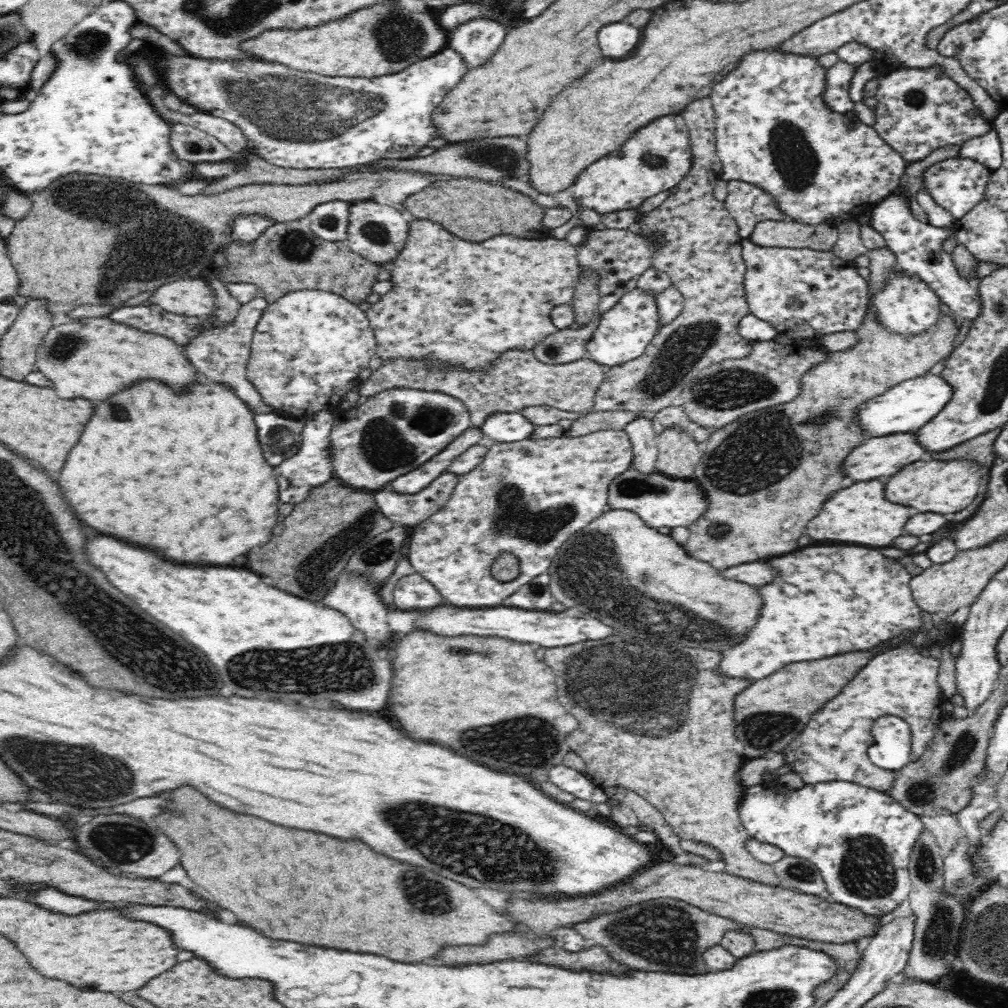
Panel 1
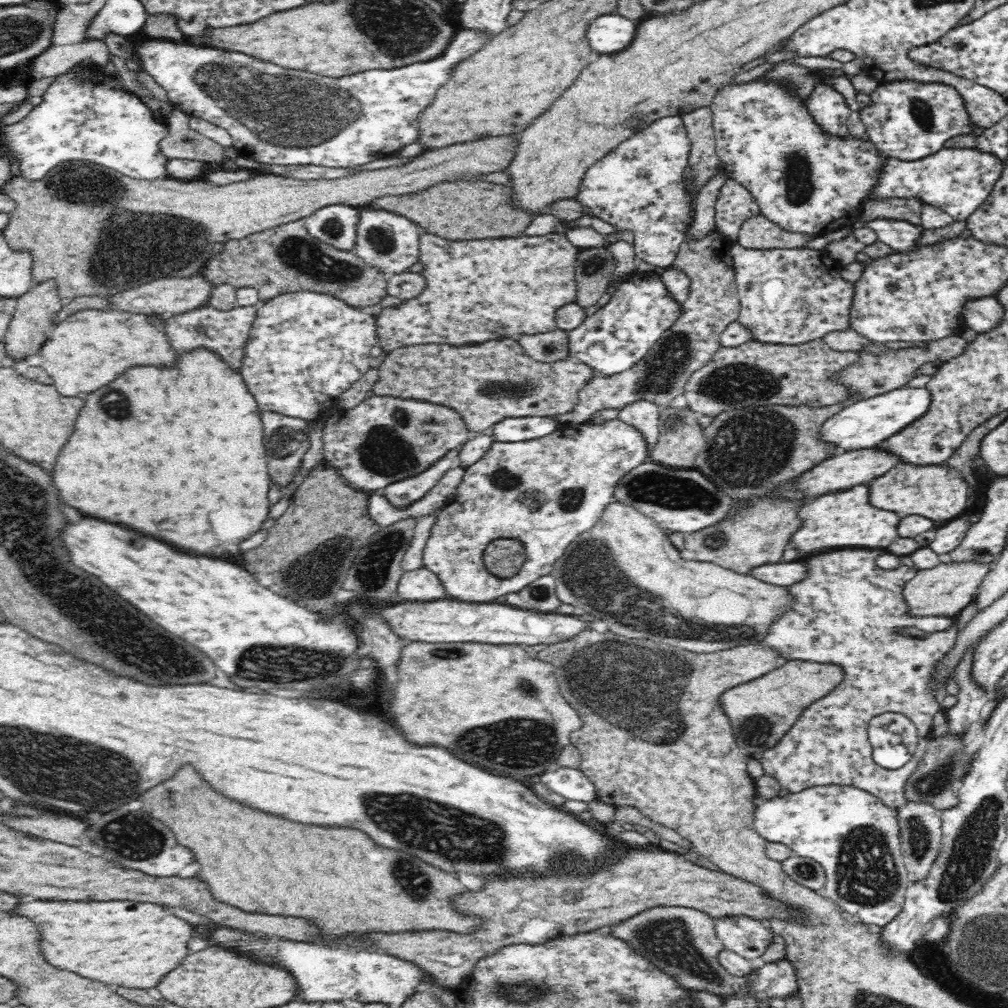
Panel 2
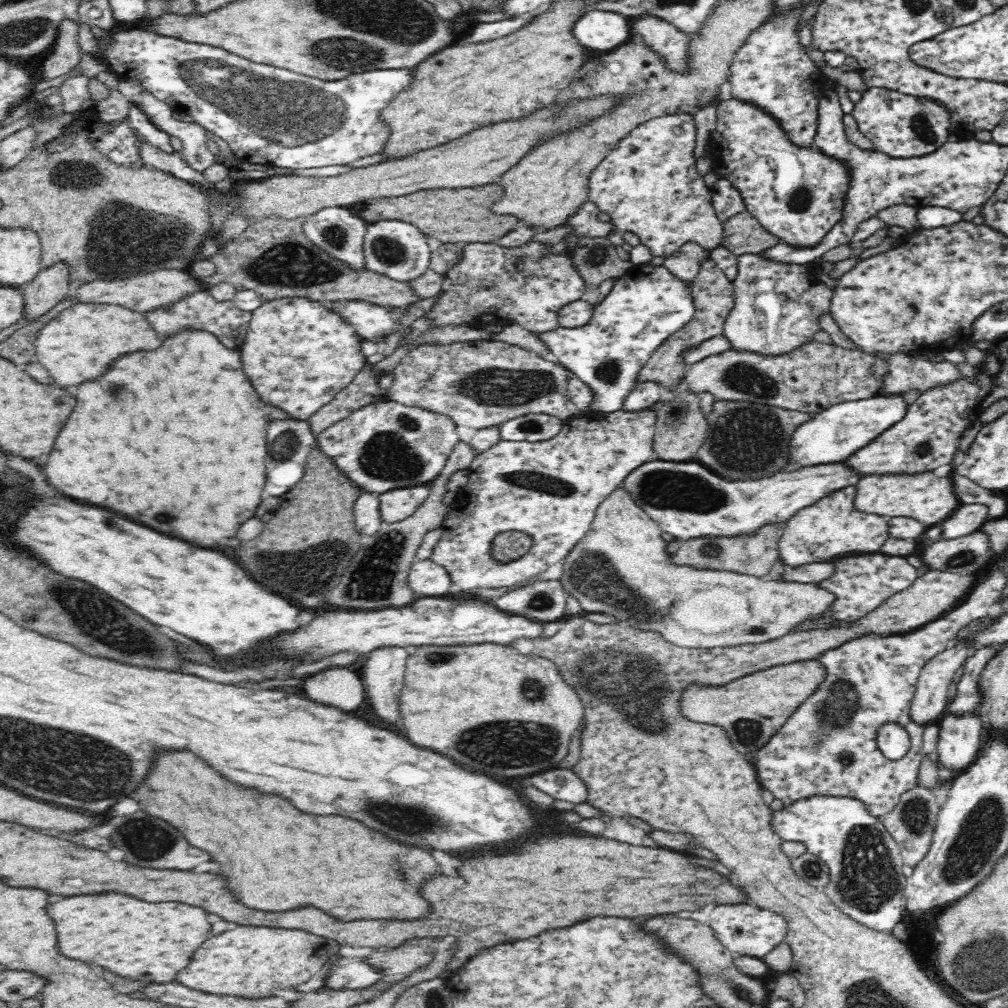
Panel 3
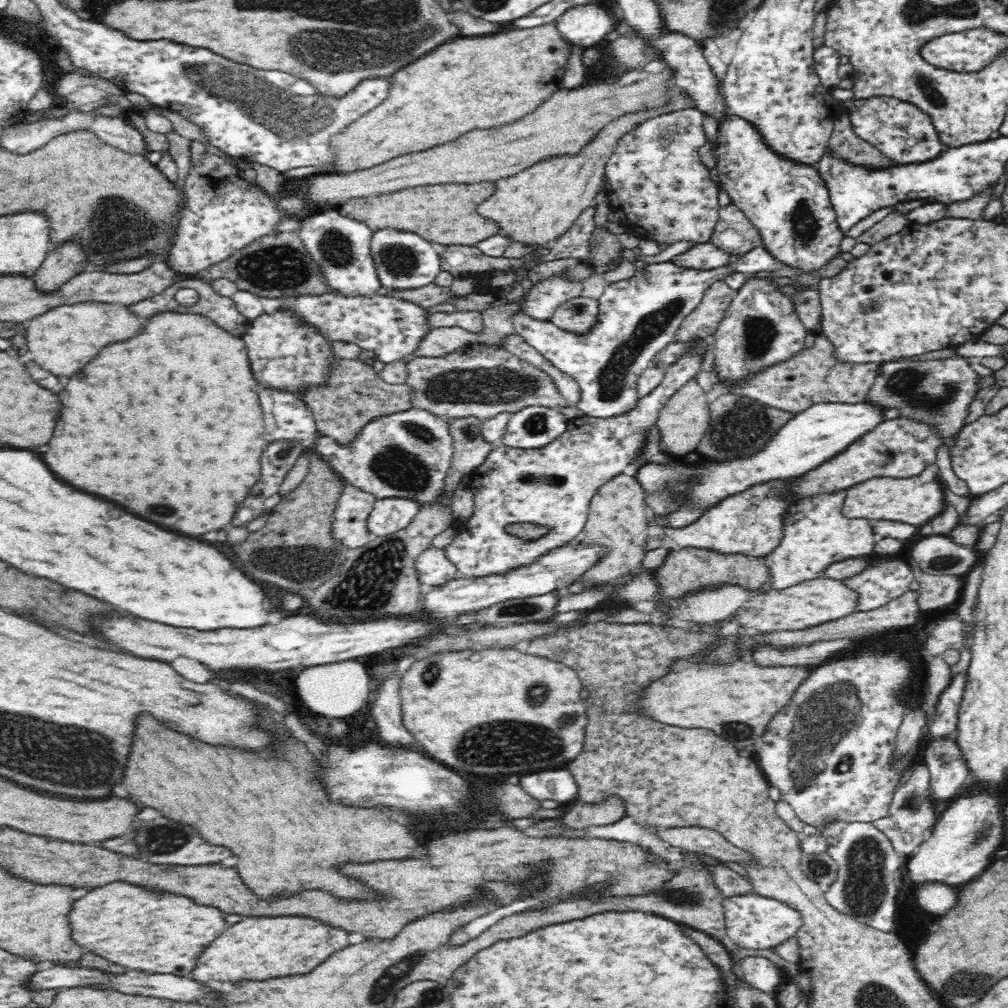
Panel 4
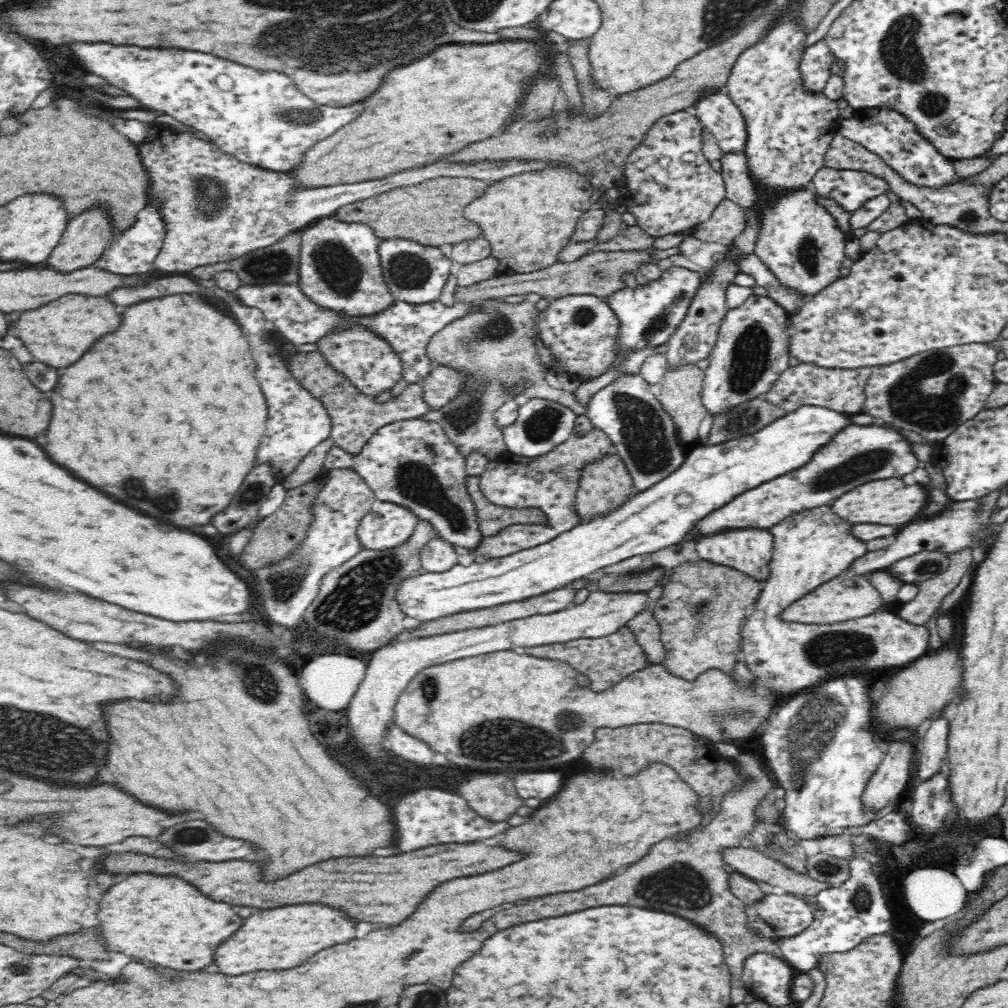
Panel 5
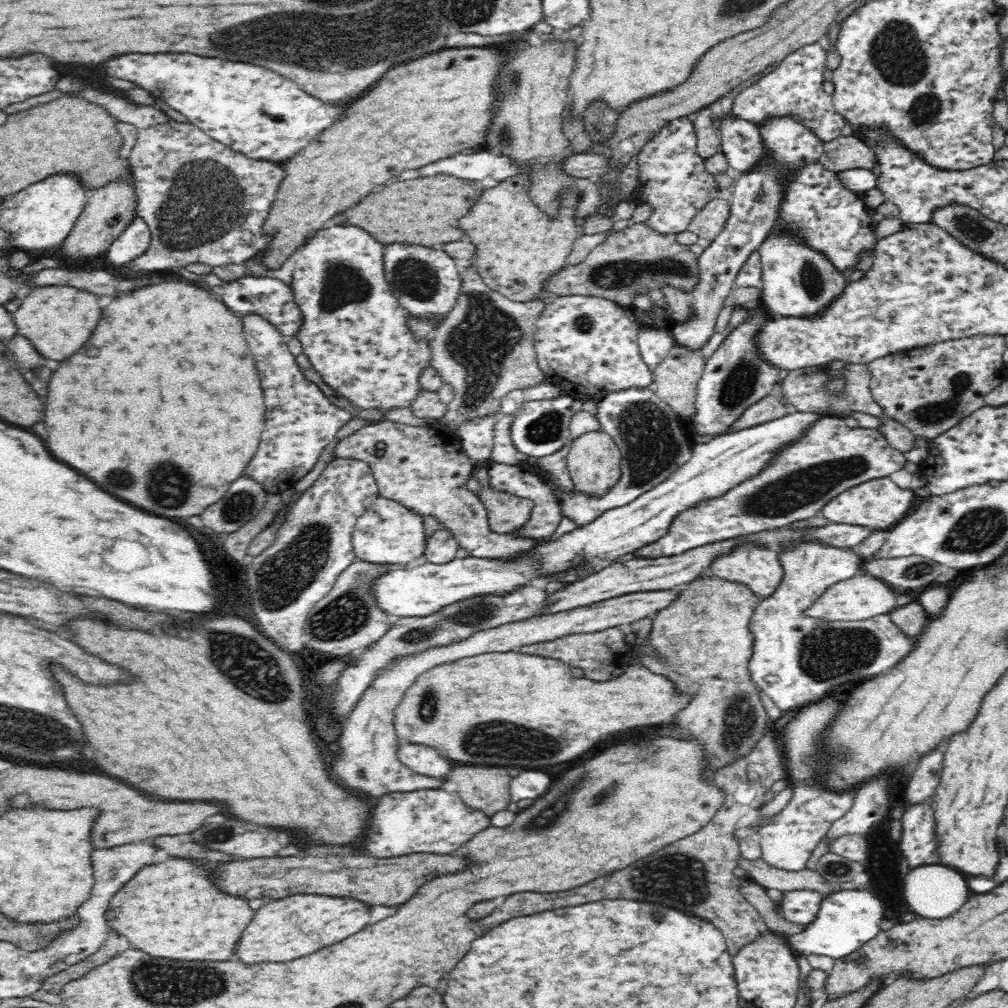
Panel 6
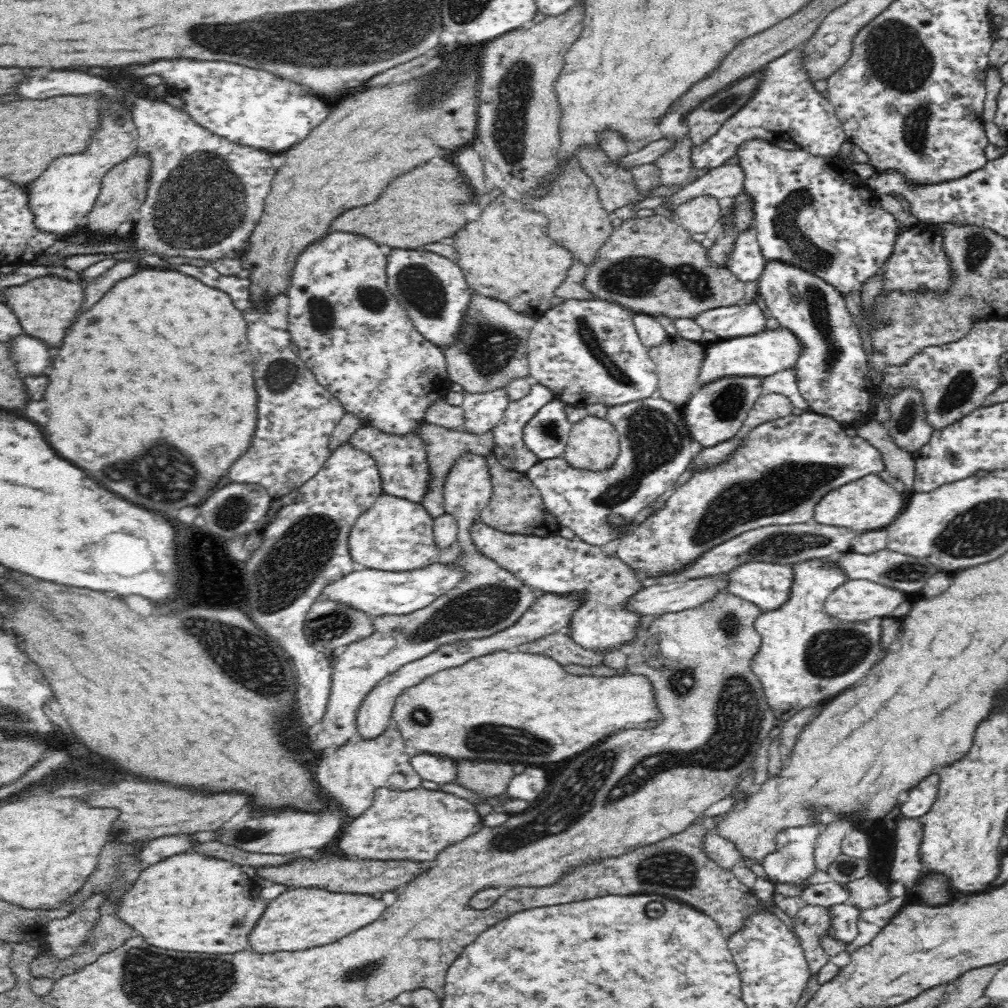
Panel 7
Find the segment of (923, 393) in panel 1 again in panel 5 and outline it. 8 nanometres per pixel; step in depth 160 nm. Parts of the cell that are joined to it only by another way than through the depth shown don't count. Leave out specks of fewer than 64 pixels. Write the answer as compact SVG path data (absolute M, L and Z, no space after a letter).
M801 406L798 410L786 413L777 421L762 427L762 430L754 434L714 446L697 443L688 448L684 462L675 472L645 491L634 495L620 509L608 513L605 517L598 517L586 523L580 522L578 526L559 534L550 542L505 557L484 562L474 561L469 566L456 564L450 570L439 573L416 574L401 582L397 588L397 601L406 616L425 623L461 612L492 608L509 602L520 602L562 587L570 587L575 580L584 578L600 568L616 564L620 560L626 560L638 554L652 554L666 546L678 544L679 541L685 540L685 536L699 520L721 509L739 494L779 476L804 468L803 466L810 462L815 452L833 441L838 431L855 424L854 415L854 413L836 412L825 406Z

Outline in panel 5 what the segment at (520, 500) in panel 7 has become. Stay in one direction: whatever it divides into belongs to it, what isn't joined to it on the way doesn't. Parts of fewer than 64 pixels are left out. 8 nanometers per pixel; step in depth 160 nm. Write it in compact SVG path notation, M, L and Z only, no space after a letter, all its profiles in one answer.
M469 476L466 480L466 490L474 509L478 529L485 536L492 536L496 532L512 525L542 525L547 524L546 515L536 508L510 509L490 503L480 491L479 477Z

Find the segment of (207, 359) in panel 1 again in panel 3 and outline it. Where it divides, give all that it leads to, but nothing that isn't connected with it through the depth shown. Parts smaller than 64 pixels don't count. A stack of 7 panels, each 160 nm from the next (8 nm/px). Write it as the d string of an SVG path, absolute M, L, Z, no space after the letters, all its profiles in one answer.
M203 289L184 297L169 307L162 307L146 314L148 314L148 322L154 326L154 330L160 336L172 336L180 330L182 332L188 332L188 330L202 332L204 330L216 336L224 346L234 346L232 349L241 348L243 345L252 316L251 312L240 310L233 301L216 301L209 292Z

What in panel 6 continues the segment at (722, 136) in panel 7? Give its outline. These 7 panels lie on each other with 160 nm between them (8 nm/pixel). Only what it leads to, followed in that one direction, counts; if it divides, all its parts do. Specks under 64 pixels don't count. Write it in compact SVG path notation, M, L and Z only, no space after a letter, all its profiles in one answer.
M819 41L802 46L779 62L778 68L743 90L734 99L731 113L756 125L768 116L793 114L811 128L824 143L838 138L846 126L845 118L835 109L832 95L822 89L827 51Z

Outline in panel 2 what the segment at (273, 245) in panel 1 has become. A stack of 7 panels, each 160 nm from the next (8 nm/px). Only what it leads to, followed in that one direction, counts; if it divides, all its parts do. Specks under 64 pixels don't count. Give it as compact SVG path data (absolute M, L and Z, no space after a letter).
M304 219L286 224L286 226L248 234L248 236L223 243L224 249L209 260L202 274L211 283L216 285L232 285L237 289L252 287L258 291L260 302L269 301L279 294L298 291L318 291L324 294L334 295L342 299L346 304L354 307L374 306L380 302L380 298L388 296L387 278L375 267L366 265L353 250L338 250L325 242L314 240L308 230Z

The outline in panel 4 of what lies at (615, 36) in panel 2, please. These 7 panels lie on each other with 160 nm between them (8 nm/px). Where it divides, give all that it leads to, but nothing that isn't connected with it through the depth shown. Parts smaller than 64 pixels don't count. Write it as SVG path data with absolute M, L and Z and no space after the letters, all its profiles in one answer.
M596 5L575 6L556 21L562 36L572 45L583 49L611 38L616 26L616 21L609 11Z

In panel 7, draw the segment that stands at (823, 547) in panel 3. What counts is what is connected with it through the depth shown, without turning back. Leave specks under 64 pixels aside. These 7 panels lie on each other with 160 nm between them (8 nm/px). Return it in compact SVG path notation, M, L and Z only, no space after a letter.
M810 558L792 564L794 580L790 586L788 600L774 608L774 610L761 611L760 616L754 621L754 628L761 636L759 651L753 656L751 669L755 677L764 688L764 694L768 698L768 704L774 704L772 710L790 712L792 708L802 710L806 706L812 706L824 698L830 698L850 684L858 682L868 670L880 662L880 638L882 638L882 627L880 618L870 620L856 620L856 622L841 622L831 617L824 611L824 600L834 589L842 586L848 576L840 570L836 564L836 558Z

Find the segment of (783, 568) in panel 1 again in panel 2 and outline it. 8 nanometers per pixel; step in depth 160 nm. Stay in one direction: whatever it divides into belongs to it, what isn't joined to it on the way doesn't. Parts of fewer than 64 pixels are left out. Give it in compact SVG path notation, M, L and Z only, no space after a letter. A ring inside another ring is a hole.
M836 550L816 554L802 564L808 568L808 576L802 582L790 584L786 593L792 594L790 598L792 608L788 606L786 612L778 614L772 624L768 626L766 634L760 638L760 645L774 649L779 660L786 661L812 661L819 663L840 664L844 669L843 681L827 696L810 704L800 720L796 721L774 748L766 750L758 757L765 774L774 776L782 787L789 792L800 792L812 786L826 786L842 784L855 786L867 790L877 796L886 806L892 809L901 808L906 802L904 786L910 774L926 753L930 738L931 726L934 716L942 710L936 701L940 678L939 664L943 658L954 648L956 638L956 625L954 617L926 617L914 616L909 613L909 606L902 594L902 588L909 580L916 576L916 568L898 566L894 570L884 570L876 566L876 558L884 554L882 550ZM902 628L914 628L928 632L927 638L917 638L905 635ZM886 712L899 713L912 721L917 728L917 752L902 768L886 770L878 766L872 758L873 747L869 743L867 730L870 720Z

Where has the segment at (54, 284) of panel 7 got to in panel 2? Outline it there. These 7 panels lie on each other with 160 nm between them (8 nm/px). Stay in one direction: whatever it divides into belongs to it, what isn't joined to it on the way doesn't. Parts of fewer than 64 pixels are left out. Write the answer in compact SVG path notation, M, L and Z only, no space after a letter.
M82 310L69 315L55 325L38 352L38 364L50 375L56 390L62 396L78 396L82 392L94 392L134 366L174 366L174 350L164 331L151 326L148 317L135 312L110 312Z

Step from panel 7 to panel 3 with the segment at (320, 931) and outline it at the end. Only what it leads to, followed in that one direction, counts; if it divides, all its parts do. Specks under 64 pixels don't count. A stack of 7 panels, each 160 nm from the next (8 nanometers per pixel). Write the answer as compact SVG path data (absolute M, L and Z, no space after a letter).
M237 925L202 942L188 966L176 973L174 981L208 994L248 999L270 997L274 990L294 989L308 982L326 964L328 956L340 948L334 940L312 936L304 930Z

